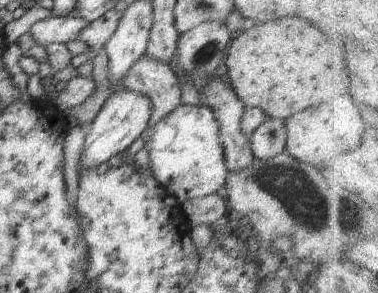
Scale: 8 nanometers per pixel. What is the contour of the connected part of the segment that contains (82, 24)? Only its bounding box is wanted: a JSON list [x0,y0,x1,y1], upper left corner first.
[28,17,88,45]

